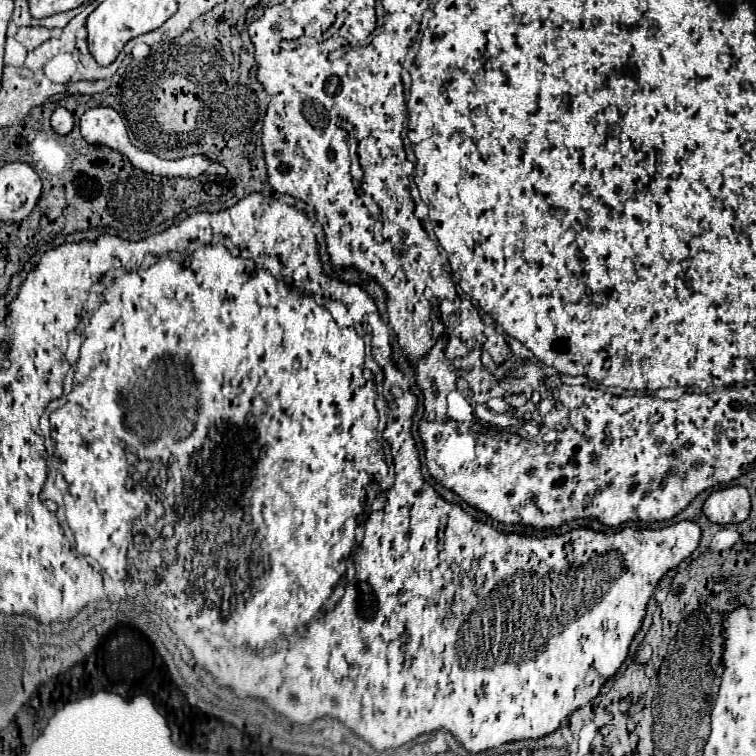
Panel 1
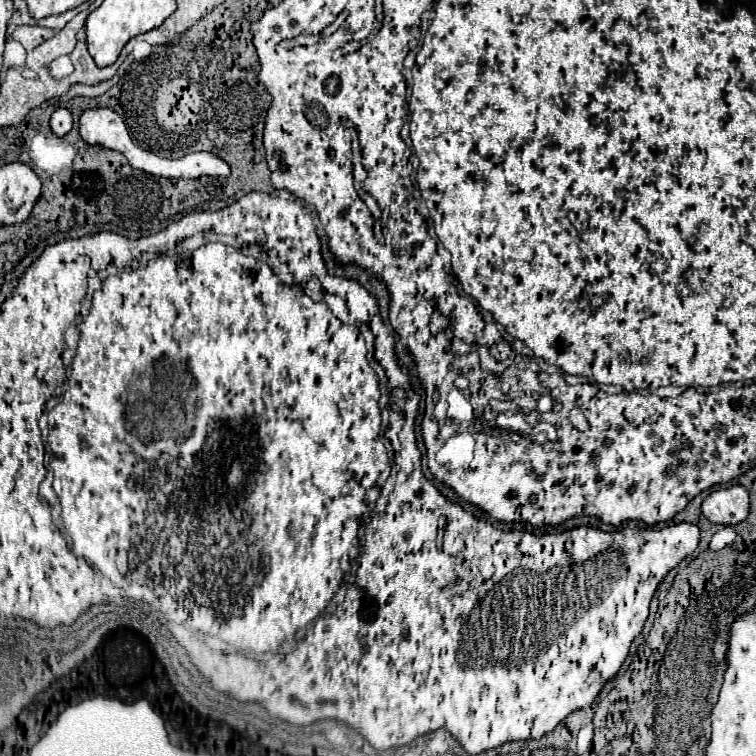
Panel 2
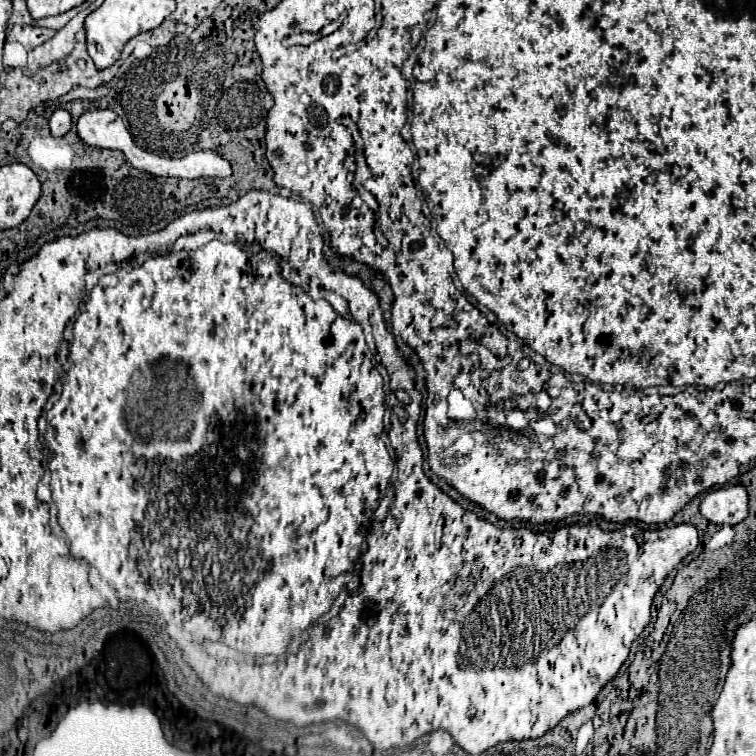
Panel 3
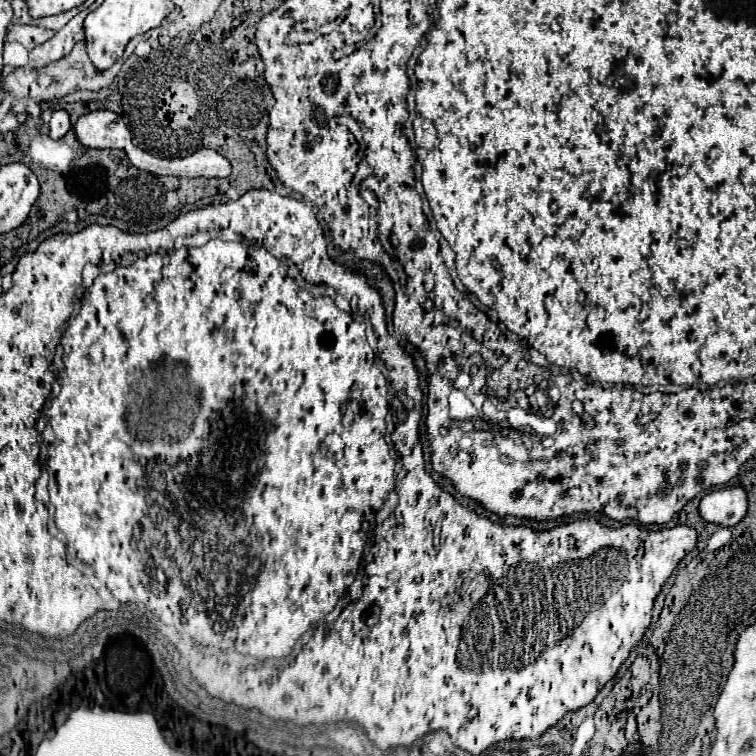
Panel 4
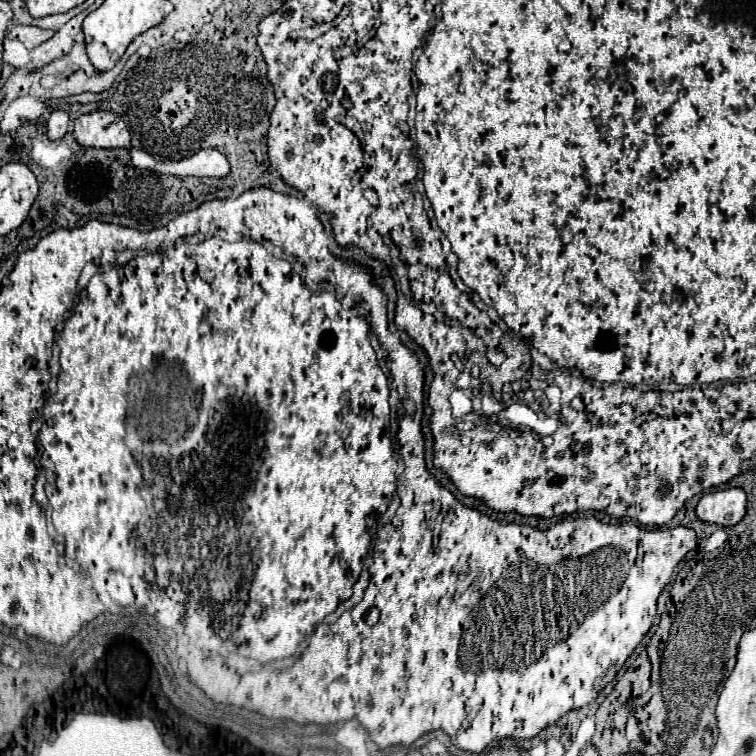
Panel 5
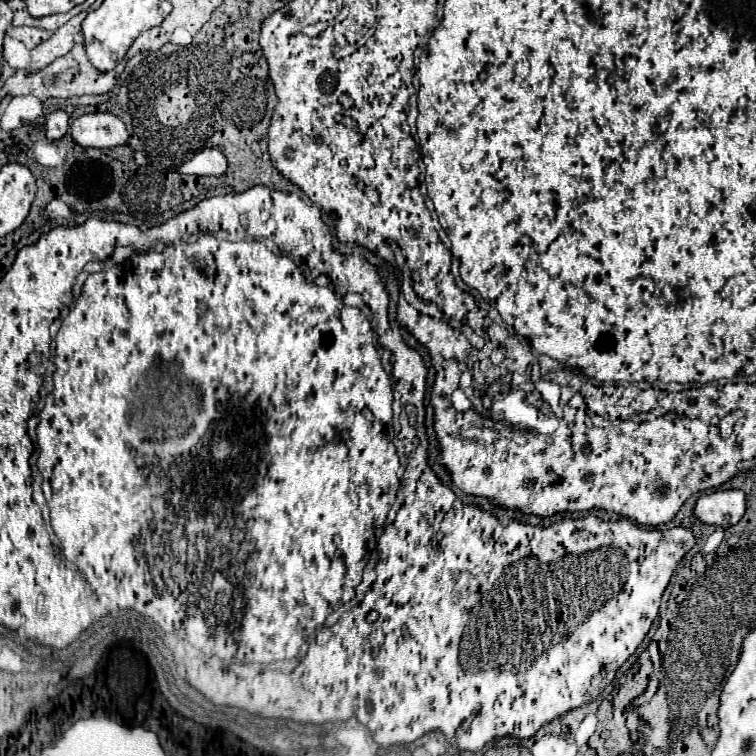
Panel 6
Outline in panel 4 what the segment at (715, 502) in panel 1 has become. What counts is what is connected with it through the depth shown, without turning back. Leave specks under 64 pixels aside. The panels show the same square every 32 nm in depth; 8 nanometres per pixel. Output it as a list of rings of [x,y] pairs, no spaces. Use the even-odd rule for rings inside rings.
[[[742,486],[718,488],[700,500],[698,514],[702,520],[718,526],[736,526],[746,516],[746,502],[748,500]]]

